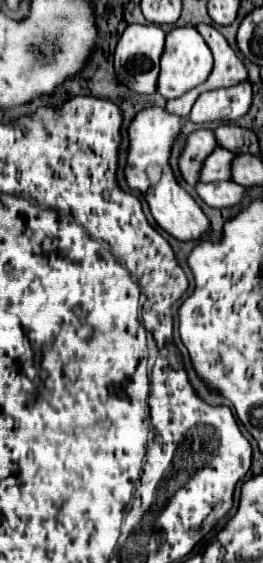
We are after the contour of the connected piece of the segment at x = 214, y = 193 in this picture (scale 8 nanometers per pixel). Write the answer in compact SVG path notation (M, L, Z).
M218 181L218 183L198 183L196 193L200 199L210 207L232 207L242 199L244 187L232 181Z

